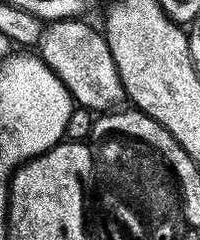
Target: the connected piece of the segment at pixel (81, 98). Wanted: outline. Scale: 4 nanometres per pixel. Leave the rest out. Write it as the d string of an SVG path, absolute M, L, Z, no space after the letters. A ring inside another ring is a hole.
M59 18L56 23L50 27L47 26L42 33L42 42L40 44L40 54L52 70L64 81L66 88L70 90L75 104L79 108L102 107L98 109L110 109L115 106L114 103L123 94L122 84L118 81L118 70L116 69L116 61L114 54L110 52L109 43L101 38L94 39L90 43L90 27L85 23L85 18Z

